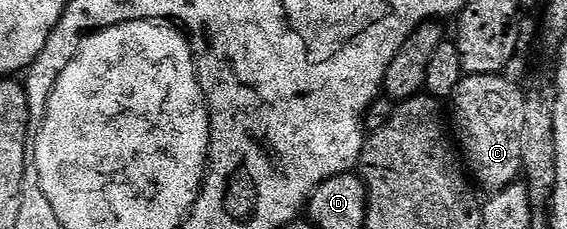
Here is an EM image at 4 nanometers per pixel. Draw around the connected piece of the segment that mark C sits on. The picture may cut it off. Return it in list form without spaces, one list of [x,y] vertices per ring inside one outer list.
[[[470,74],[462,78],[459,88],[456,89],[455,94],[451,99],[451,105],[453,105],[453,118],[451,114],[451,124],[453,124],[453,132],[458,142],[462,157],[464,158],[466,167],[472,176],[472,179],[476,182],[476,185],[483,189],[485,188],[489,194],[497,193],[501,190],[505,190],[515,181],[518,181],[518,178],[522,175],[524,166],[522,164],[522,148],[523,148],[523,132],[526,130],[526,95],[522,93],[521,89],[516,83],[508,81],[504,75],[496,74]]]

